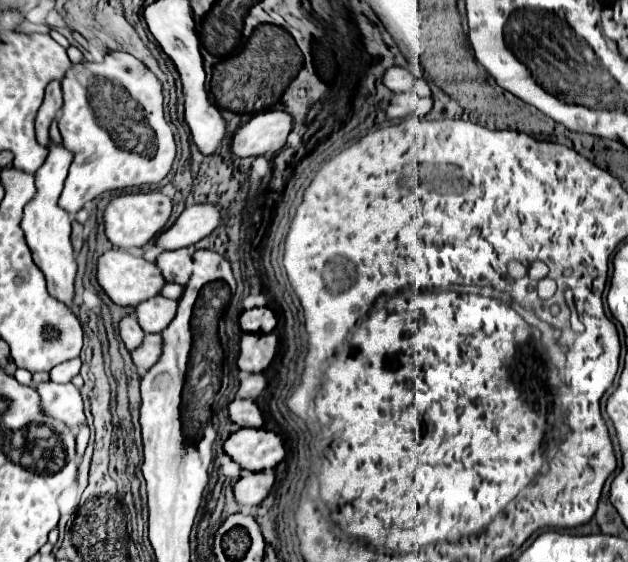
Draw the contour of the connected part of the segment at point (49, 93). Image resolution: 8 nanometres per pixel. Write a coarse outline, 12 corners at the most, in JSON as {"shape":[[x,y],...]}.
{"shape":[[50,81],[36,113],[36,141],[48,145],[48,127],[62,105],[60,81]]}

